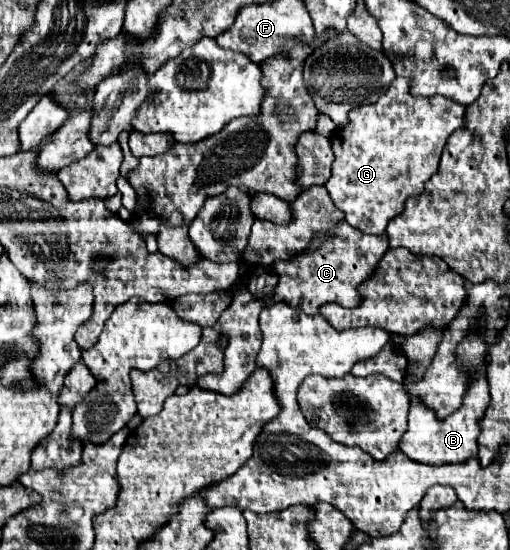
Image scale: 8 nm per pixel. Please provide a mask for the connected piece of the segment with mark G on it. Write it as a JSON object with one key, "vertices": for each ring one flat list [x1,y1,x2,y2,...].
{"vertices":[[396,76,390,88,374,104,360,104,348,114,348,124,340,128,332,140,334,164,332,176,324,184,334,206,344,212,346,222,366,234,384,234,386,224,402,212,404,202,410,196,422,192,426,180,438,170,440,154,456,128,464,126,466,106,446,100,444,96,414,96,410,92,410,80]]}

